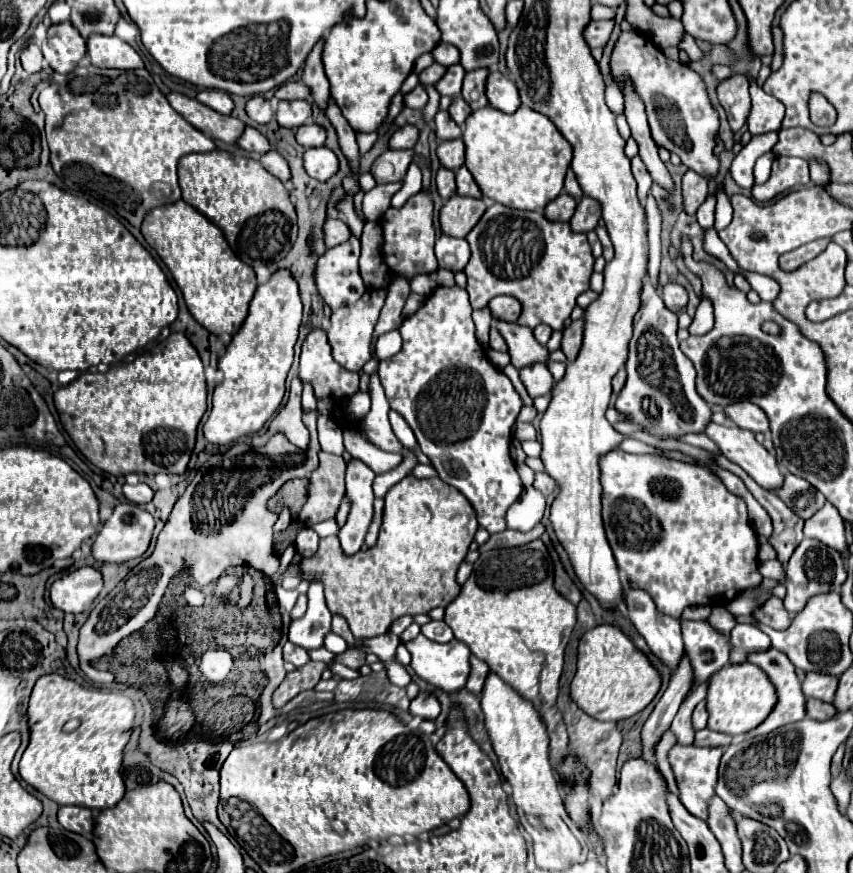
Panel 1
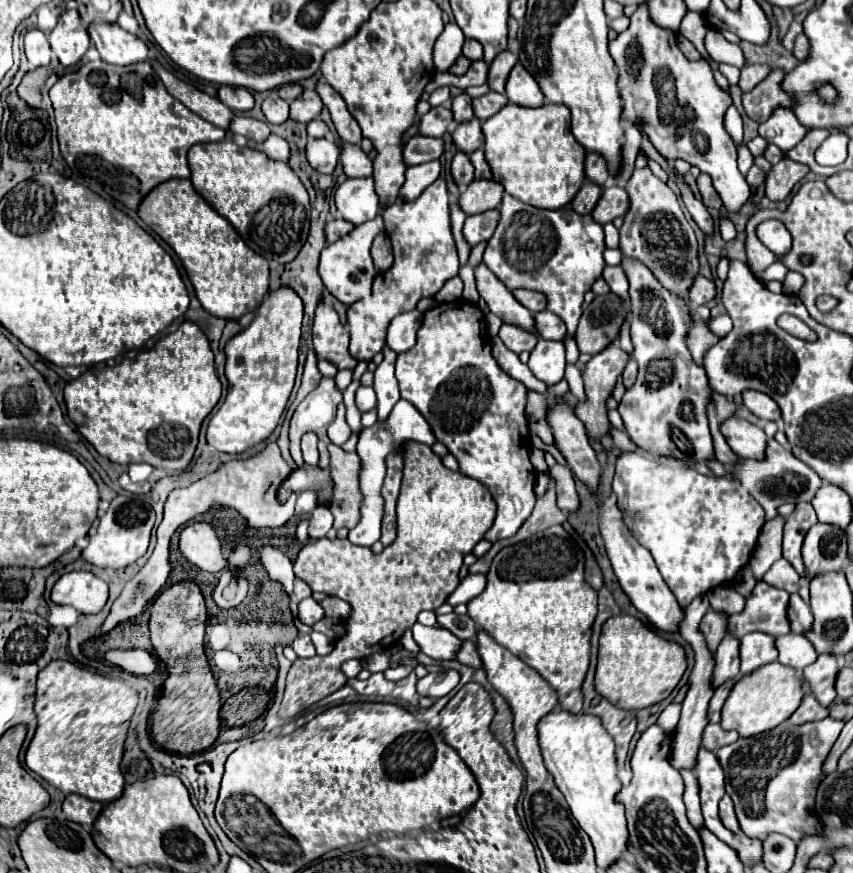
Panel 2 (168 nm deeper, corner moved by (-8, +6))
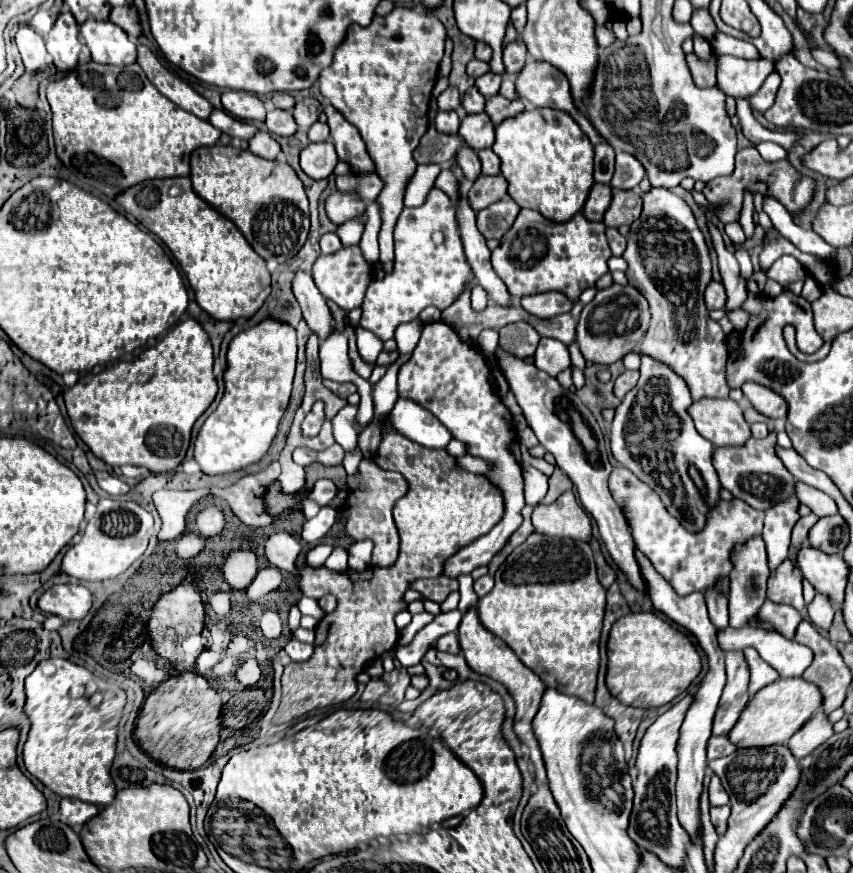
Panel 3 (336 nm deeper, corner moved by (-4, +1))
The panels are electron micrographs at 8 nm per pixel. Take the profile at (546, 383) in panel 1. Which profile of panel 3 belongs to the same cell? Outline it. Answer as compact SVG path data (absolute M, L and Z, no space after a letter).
M541 338L535 352L535 364L543 372L549 372L549 376L557 376L561 370L571 366L571 356L563 342L555 338Z

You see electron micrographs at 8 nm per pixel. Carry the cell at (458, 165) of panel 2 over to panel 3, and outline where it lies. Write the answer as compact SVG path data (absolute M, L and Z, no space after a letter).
M463 146L457 152L457 164L459 164L459 168L463 170L463 176L469 182L473 182L481 174L481 160L479 160L479 156L477 156L475 150L471 150L467 146Z

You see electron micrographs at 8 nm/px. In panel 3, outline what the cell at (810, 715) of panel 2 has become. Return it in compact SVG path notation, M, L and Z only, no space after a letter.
M819 710L817 716L813 716L813 720L809 720L809 724L805 724L805 728L801 728L801 732L793 736L793 740L789 740L787 746L793 756L803 758L811 754L817 746L821 746L825 740L829 740L829 736L833 736L833 724L827 720L827 714Z

